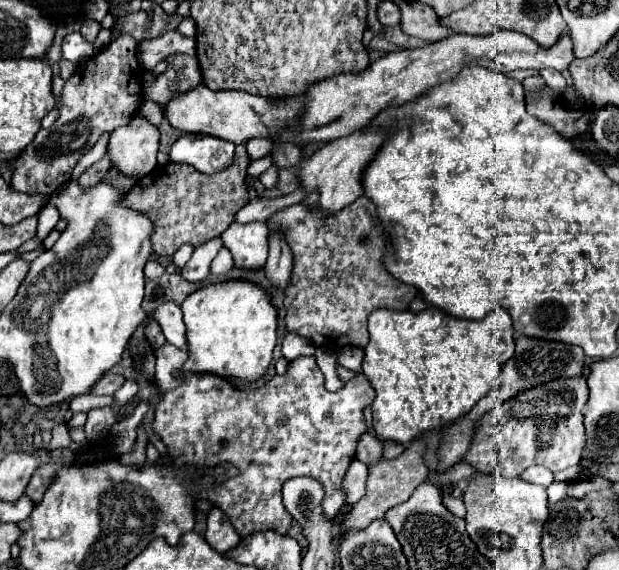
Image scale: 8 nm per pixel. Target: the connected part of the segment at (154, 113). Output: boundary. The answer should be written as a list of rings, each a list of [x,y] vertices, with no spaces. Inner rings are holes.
[[[145,101],[145,117],[147,117],[149,123],[153,121],[153,125],[159,125],[161,119],[163,119],[163,111],[153,101]]]

